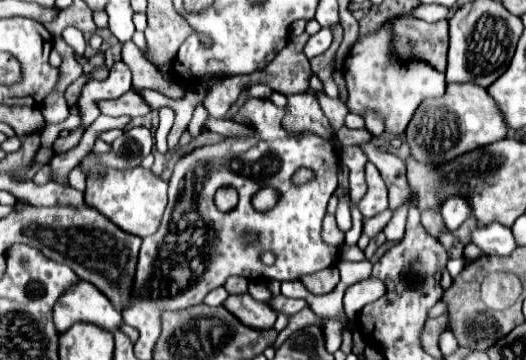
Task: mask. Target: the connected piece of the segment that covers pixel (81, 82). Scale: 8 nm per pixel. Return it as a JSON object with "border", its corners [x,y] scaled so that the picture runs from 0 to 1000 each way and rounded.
{"border":[[[154,211],[150,222],[143,222],[127,250],[124,250],[124,278],[127,278],[127,289],[131,294],[139,294],[139,289],[146,289],[146,278],[150,278],[150,261],[154,261],[154,244],[162,239],[162,228],[165,228],[169,217],[162,217],[162,211]]]}

